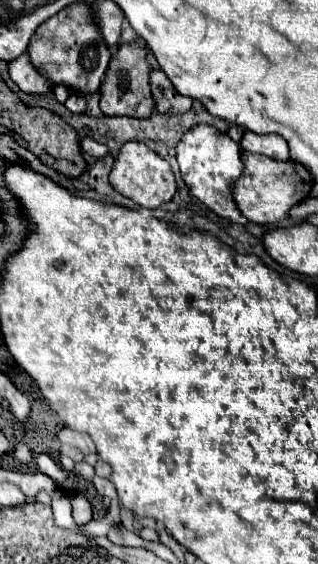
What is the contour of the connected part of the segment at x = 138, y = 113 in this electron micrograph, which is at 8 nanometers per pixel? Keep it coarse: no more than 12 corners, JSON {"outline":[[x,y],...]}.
{"outline":[[139,41],[121,45],[101,83],[103,115],[149,117]]}

